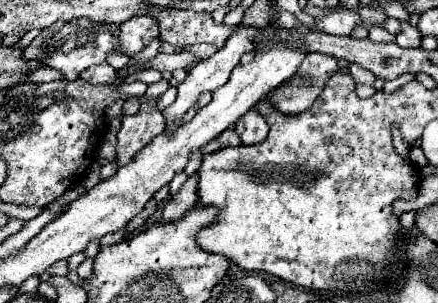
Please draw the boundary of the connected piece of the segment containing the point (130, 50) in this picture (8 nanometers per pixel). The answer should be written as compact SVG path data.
M133 16L131 20L121 24L119 42L121 52L127 56L133 56L143 50L147 44L153 42L153 38L159 38L159 26L157 20L151 16Z

